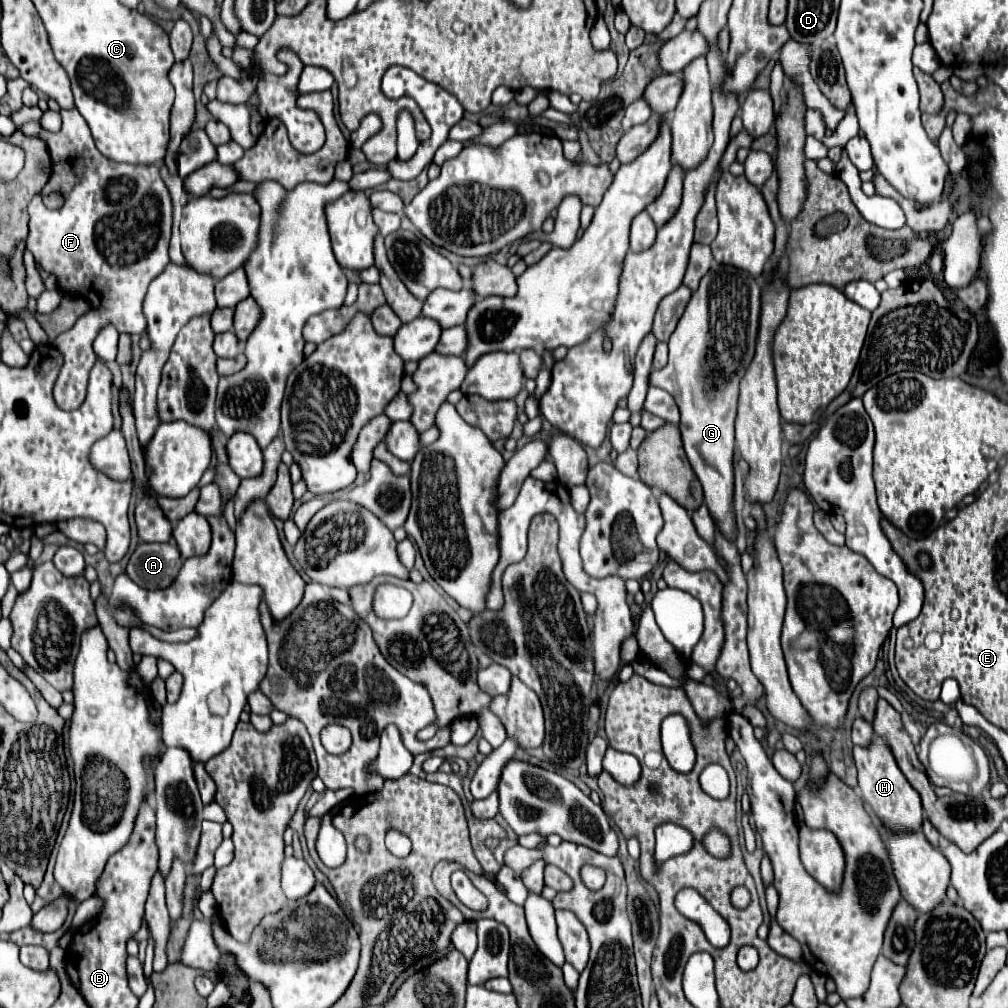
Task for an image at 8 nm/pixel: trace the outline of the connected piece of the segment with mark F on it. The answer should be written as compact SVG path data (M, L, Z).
M61 109L63 127L57 133L43 131L37 121L31 121L21 127L25 135L41 137L47 143L53 169L43 193L61 191L65 195L65 203L61 209L47 209L41 203L41 193L37 193L27 211L29 211L29 235L25 239L25 247L33 253L35 263L39 269L57 277L57 285L63 295L83 297L89 303L89 311L83 313L73 329L61 333L51 345L61 351L63 367L55 383L55 403L63 411L77 409L87 393L89 371L95 364L97 356L93 351L93 341L105 325L113 325L123 333L145 333L145 317L143 317L143 299L147 293L149 283L157 277L165 265L169 263L169 239L171 239L171 223L173 223L173 203L171 195L159 175L157 165L131 165L131 163L117 163L101 155L93 143L89 125L77 113L77 109L65 111Z

